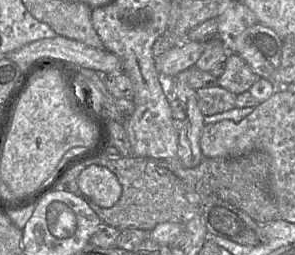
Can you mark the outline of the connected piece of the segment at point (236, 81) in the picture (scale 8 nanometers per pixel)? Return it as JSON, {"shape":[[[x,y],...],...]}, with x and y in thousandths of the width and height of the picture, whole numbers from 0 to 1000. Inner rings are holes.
{"shape":[[[776,208],[756,290],[739,302],[746,337],[797,373],[837,361],[875,310],[847,259],[803,212]]]}

